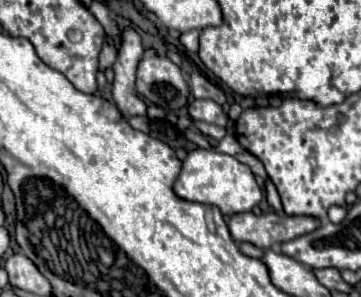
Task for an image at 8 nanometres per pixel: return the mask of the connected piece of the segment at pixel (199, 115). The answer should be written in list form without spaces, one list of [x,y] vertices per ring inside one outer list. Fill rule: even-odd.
[[[192,100],[186,106],[190,118],[194,120],[202,120],[208,124],[216,124],[216,126],[226,126],[226,114],[222,112],[222,108],[214,102],[214,100]]]

